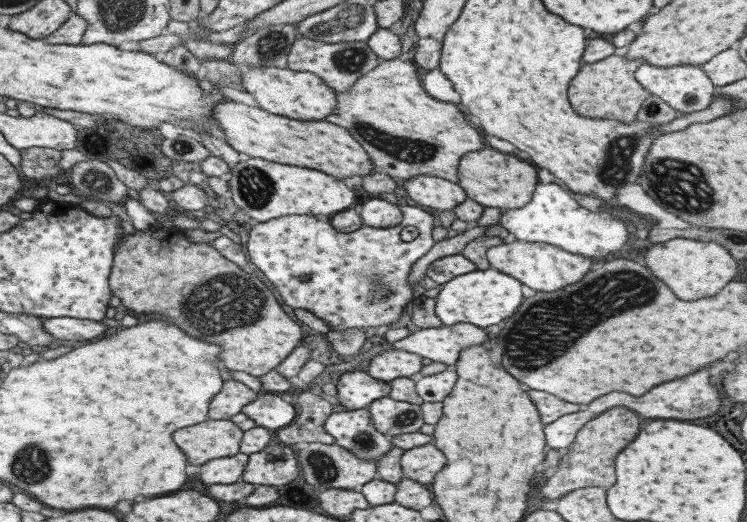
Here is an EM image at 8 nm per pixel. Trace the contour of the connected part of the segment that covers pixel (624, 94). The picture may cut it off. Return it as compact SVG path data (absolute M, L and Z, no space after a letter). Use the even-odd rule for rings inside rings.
M609 55L592 64L581 64L567 90L567 99L575 113L582 118L613 119L621 123L635 120L643 100L650 95L634 80L634 72L641 64L643 60L628 60L625 55Z

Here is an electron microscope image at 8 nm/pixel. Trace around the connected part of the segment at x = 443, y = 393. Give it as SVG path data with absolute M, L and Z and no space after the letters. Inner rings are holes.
M452 368L431 375L423 375L414 382L415 392L422 402L441 402L453 388L457 374Z

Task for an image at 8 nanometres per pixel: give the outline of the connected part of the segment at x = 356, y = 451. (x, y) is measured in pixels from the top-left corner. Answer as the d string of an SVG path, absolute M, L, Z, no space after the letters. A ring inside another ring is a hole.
M367 408L329 413L325 419L323 428L329 436L334 438L334 443L337 446L345 448L355 458L365 460L365 462L367 460L376 462L392 448L391 443L385 439L384 434L381 434L381 432L375 430L375 427L373 427Z

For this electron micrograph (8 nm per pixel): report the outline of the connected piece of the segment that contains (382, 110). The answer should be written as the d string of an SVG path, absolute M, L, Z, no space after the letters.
M405 57L391 61L379 60L378 66L359 78L347 93L337 93L335 98L337 103L324 120L347 130L351 138L354 138L357 144L361 144L363 150L369 154L374 168L390 177L407 180L417 175L427 175L457 183L457 166L460 158L465 153L485 146L481 144L481 136L477 134L477 130L465 124L455 104L441 102L427 95L418 80L416 65L408 62Z

